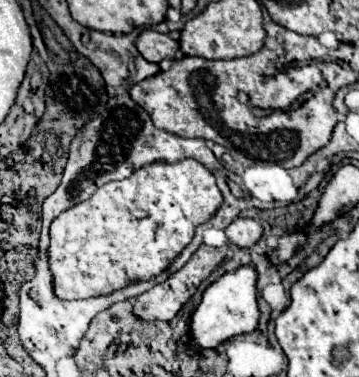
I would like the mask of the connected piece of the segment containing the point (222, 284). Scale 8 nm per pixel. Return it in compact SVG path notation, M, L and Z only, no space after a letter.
M242 266L236 272L222 274L216 282L212 282L202 294L202 302L192 314L192 324L188 332L186 352L190 356L200 354L202 350L216 350L222 342L232 336L254 332L258 326L260 310L256 304L256 270L252 266Z

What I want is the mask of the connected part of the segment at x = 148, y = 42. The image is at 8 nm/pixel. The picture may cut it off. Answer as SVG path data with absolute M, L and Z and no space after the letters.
M144 30L136 40L136 48L148 62L160 62L164 58L174 60L180 46L168 34L160 34L156 30Z

